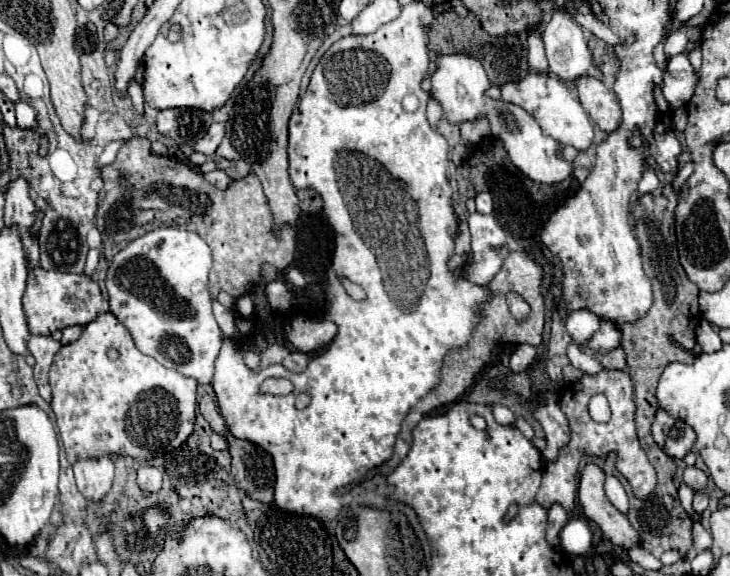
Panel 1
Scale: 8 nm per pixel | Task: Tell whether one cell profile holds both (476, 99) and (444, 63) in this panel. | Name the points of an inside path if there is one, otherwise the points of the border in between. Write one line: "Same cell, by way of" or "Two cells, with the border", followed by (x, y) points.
Same cell, by way of (469, 86)

